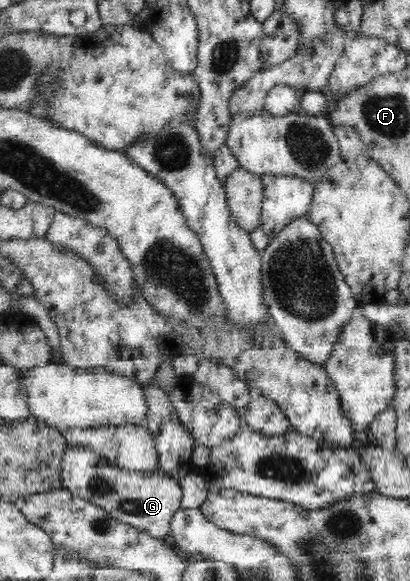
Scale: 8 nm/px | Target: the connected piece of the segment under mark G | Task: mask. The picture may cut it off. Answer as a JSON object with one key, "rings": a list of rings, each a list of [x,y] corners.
{"rings":[[[71,446],[66,452],[63,460],[63,470],[61,470],[62,488],[103,507],[109,515],[117,517],[117,520],[125,521],[127,524],[132,524],[145,532],[149,532],[149,534],[159,540],[167,540],[170,520],[173,518],[173,513],[177,512],[177,509],[181,507],[183,500],[183,489],[181,488],[180,480],[171,475],[171,473],[161,472],[158,466],[152,471],[136,471],[117,467],[105,459],[104,462],[97,460],[97,464],[91,466],[89,462],[81,460],[83,458],[83,456],[79,456],[81,452],[83,450],[79,448],[79,452],[77,452],[75,446]]]}

